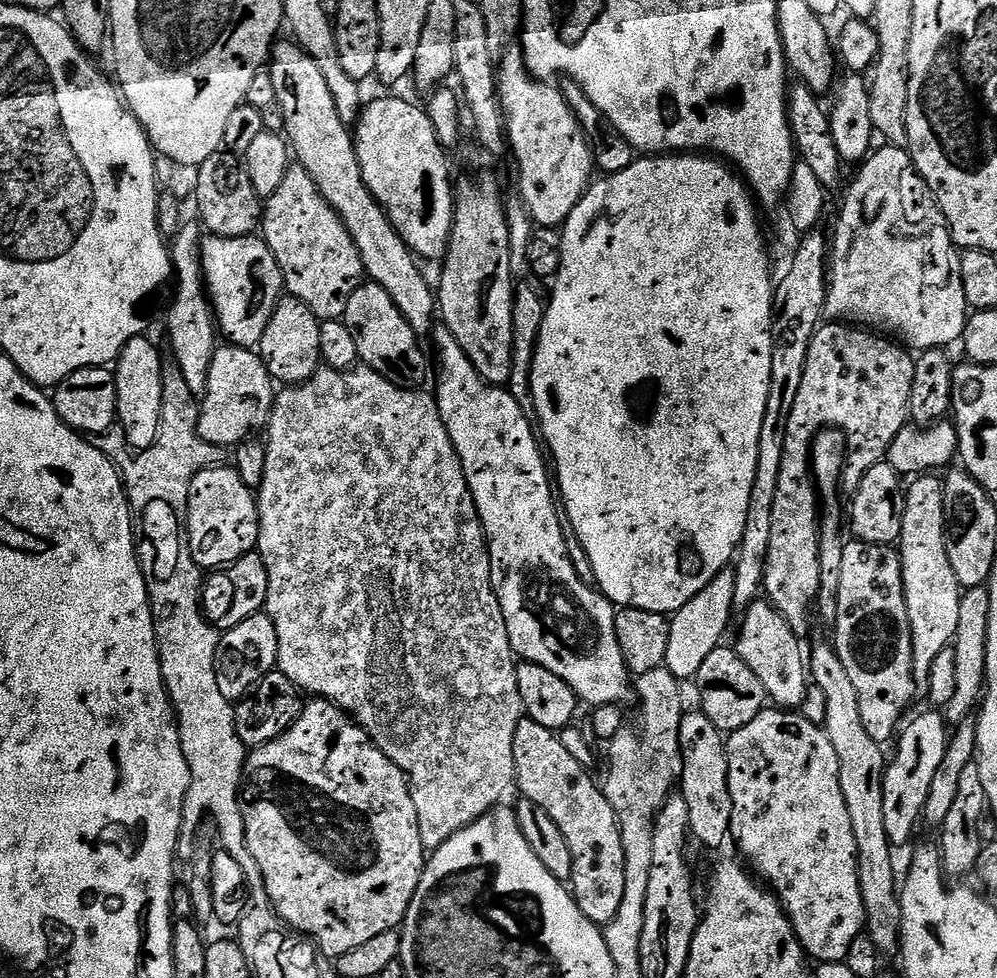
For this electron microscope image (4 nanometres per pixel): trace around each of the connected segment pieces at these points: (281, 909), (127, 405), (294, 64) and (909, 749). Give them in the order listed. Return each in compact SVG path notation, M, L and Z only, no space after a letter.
M309 699L301 707L300 717L281 736L247 753L240 805L246 822L246 846L250 846L250 854L254 862L258 862L258 870L262 870L262 882L266 882L266 894L270 894L274 910L289 929L296 931L297 928L308 935L305 937L315 941L323 955L329 958L341 956L357 946L363 946L369 938L386 934L386 930L399 929L403 925L426 863L426 849L418 830L418 810L414 810L414 798L408 789L408 777L404 775L404 771L394 766L394 762L390 762L390 758L386 758L386 754L378 750L371 736L338 705L329 700Z
M141 334L126 342L119 360L114 364L116 419L120 431L124 433L125 444L136 452L145 452L156 441L162 410L162 370L165 361L160 360L159 350L146 337Z
M280 42L273 47L270 53L270 71L276 107L282 110L284 119L283 135L295 159L296 156L300 159L297 160L299 167L305 168L312 175L314 186L318 186L322 198L326 198L326 202L346 226L354 246L358 246L367 279L382 286L382 290L394 298L394 306L402 310L406 322L410 322L417 336L427 337L427 332L429 335L434 328L432 316L434 320L438 312L437 297L433 289L432 292L428 289L428 284L420 273L421 265L417 257L394 230L384 208L369 194L366 182L362 182L356 141L349 125L338 118L334 98L330 98L330 90L326 86L326 78L322 78L318 66L314 66L307 52L295 42Z
M932 711L936 712L924 712L917 720L909 719L903 725L898 736L900 745L893 756L891 753L884 769L882 814L886 818L886 834L893 846L907 845L904 843L911 838L916 823L921 823L930 785L934 783L934 774L938 771L938 766L942 766L942 758L946 758L950 725L943 711Z

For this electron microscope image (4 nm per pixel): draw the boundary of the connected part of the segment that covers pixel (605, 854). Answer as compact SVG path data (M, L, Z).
M522 719L518 722L518 730L514 734L514 766L516 767L516 783L515 787L520 788L520 796L523 799L530 800L542 806L542 810L546 810L546 814L550 814L550 818L554 818L554 826L558 826L558 830L562 830L562 834L566 838L566 846L570 846L570 854L574 854L574 870L572 871L572 878L570 881L570 891L573 900L576 901L578 910L582 910L582 914L586 914L586 918L590 922L594 922L598 926L609 924L612 919L618 914L618 908L622 906L622 894L626 894L626 850L622 848L622 834L620 833L620 823L614 814L614 810L610 806L610 802L604 796L601 785L595 784L592 781L592 776L585 765L578 762L578 758L566 750L566 746L562 746L559 735L553 729L546 726L538 726L538 722L530 719Z

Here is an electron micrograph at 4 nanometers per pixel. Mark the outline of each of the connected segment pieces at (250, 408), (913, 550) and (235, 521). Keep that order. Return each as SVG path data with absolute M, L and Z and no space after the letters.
M225 343L217 347L209 366L209 377L206 378L206 388L200 400L200 417L196 430L207 444L217 444L225 450L237 444L243 444L256 431L267 429L268 419L272 417L272 402L274 399L274 381L266 370L262 358L251 348L240 348L237 344Z
M936 474L915 477L906 488L898 551L912 630L912 673L916 691L920 694L927 694L930 690L930 670L934 670L934 661L938 654L942 654L942 650L952 647L952 639L958 630L962 589L958 578L954 578L950 554L946 554L947 537L943 479Z
M235 467L202 470L188 491L188 545L194 562L202 570L219 570L256 548L260 515L253 489L242 482Z

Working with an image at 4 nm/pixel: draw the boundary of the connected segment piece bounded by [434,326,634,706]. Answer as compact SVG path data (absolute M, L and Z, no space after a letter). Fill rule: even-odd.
M443 326L437 327L434 332L435 336L436 356L440 359L440 365L437 368L435 365L434 368L436 405L442 414L442 422L446 426L446 434L450 434L450 442L462 462L462 470L466 474L466 482L470 486L470 494L474 498L476 509L480 515L480 525L484 528L484 537L488 539L488 553L492 563L492 585L496 591L498 602L502 606L502 618L506 618L506 630L510 634L510 646L513 652L516 653L521 661L537 664L538 666L546 666L546 670L550 670L550 674L558 674L558 678L562 678L562 682L566 682L566 686L570 686L570 690L574 690L577 701L584 703L585 700L588 706L599 706L602 704L623 705L625 703L624 699L628 695L630 697L633 695L634 688L630 683L628 667L622 658L622 650L618 646L618 634L614 630L617 609L611 600L607 600L604 597L603 592L597 590L593 585L582 582L582 578L578 578L578 570L574 570L574 562L570 562L570 554L566 550L566 538L562 538L562 526L558 526L558 514L554 514L554 484L550 479L550 468L546 463L546 456L542 451L541 445L534 442L534 434L532 433L533 421L524 413L522 406L518 406L518 402L514 402L514 398L508 393L507 387L484 383L484 380L478 374L478 370L474 370L474 362L470 362L470 358L466 358L466 350L462 350L462 346L458 346L454 334L450 334L448 328Z

